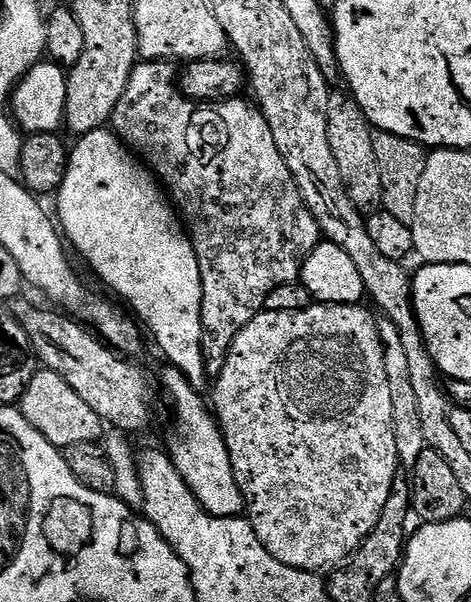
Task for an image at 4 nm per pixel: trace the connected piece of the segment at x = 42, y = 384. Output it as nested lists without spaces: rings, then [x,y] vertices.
[[[40,367],[30,383],[26,387],[23,397],[18,402],[18,408],[23,417],[44,436],[51,445],[63,451],[74,443],[99,442],[106,426],[94,411],[90,411],[89,405],[74,392],[74,387],[62,379],[54,371]]]

